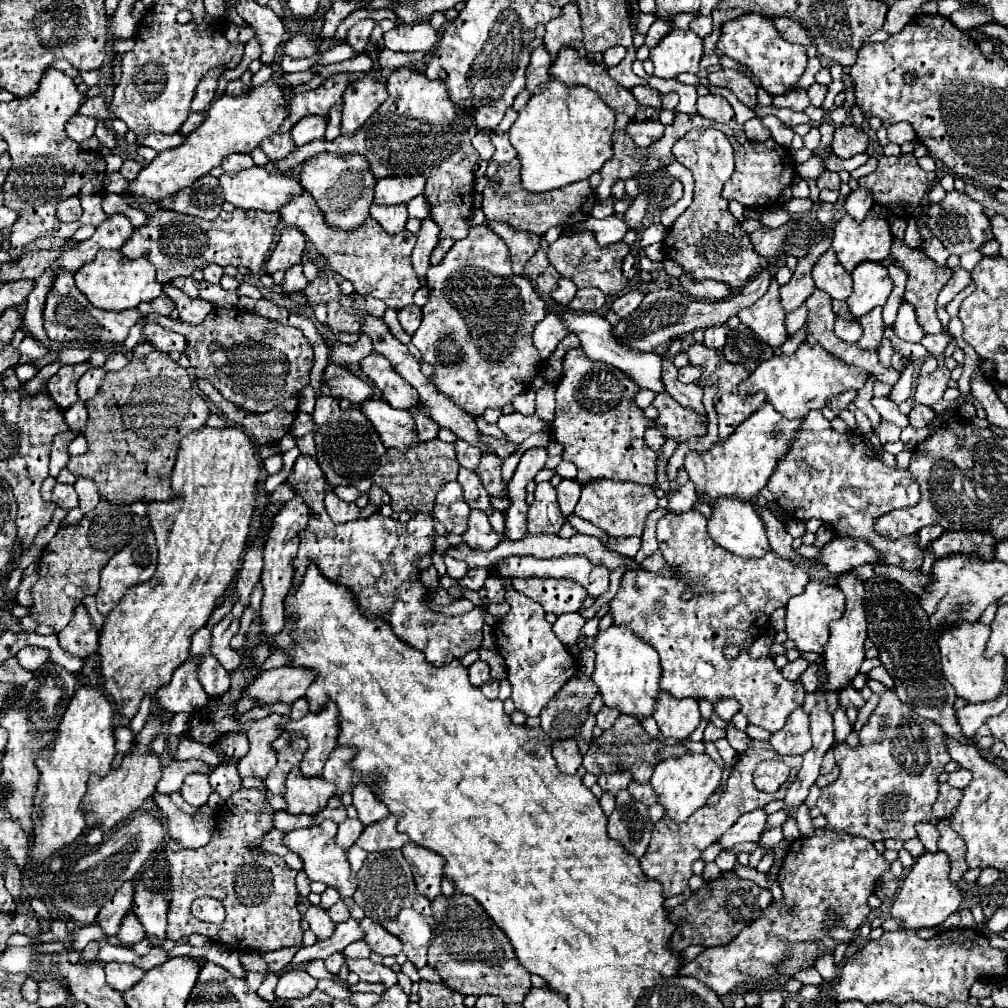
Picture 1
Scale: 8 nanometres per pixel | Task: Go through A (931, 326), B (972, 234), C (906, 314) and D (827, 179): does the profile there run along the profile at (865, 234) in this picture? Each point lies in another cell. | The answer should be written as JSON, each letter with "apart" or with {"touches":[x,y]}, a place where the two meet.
{"A":{"touches":[891,247]},"B":"apart","C":"apart","D":"apart"}

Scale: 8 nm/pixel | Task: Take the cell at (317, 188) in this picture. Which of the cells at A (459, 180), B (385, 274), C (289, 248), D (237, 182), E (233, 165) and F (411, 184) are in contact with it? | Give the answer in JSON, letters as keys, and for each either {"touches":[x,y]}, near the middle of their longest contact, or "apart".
{"A":{"touches":[345,154]},"B":{"touches":[326,220]},"C":"apart","D":{"touches":[301,185]},"E":"apart","F":{"touches":[373,190]}}

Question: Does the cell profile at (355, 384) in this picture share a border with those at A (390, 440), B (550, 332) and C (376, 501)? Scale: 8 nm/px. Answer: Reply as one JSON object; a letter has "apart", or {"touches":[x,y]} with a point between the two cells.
{"A":{"touches":[371,398]},"B":"apart","C":"apart"}

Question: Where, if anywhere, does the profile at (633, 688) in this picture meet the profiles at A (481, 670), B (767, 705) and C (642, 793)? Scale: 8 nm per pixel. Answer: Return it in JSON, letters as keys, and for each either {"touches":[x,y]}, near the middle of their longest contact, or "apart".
{"A":"apart","B":{"touches":[650,645]},"C":"apart"}

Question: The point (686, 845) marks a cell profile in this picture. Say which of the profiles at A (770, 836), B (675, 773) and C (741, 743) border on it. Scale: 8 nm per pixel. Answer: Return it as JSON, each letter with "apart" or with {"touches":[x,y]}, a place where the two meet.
{"A":"apart","B":{"touches":[685,819]},"C":{"touches":[746,748]}}

